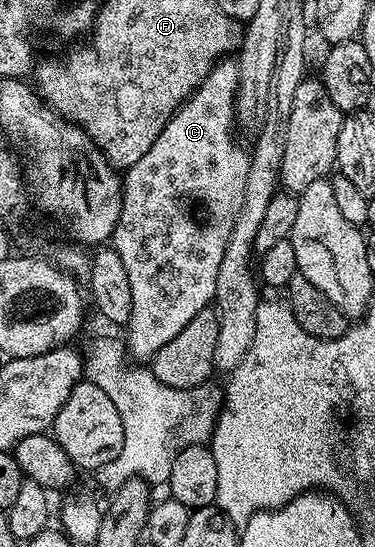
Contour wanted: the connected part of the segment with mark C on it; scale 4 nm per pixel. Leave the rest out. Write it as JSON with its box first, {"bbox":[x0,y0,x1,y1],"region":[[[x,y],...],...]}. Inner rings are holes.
{"bbox":[110,58,251,362],"region":[[[225,58],[215,64],[210,70],[210,74],[206,74],[204,81],[198,85],[188,96],[188,99],[177,108],[176,113],[170,118],[170,122],[166,122],[166,126],[158,134],[158,138],[154,138],[154,146],[150,146],[150,150],[146,150],[146,154],[142,154],[142,158],[138,158],[138,162],[134,162],[134,166],[126,169],[122,176],[122,214],[118,214],[118,226],[112,232],[110,241],[111,247],[115,248],[118,258],[122,258],[122,263],[126,266],[126,274],[130,274],[130,298],[132,299],[132,309],[130,310],[130,318],[126,325],[126,348],[130,353],[131,359],[136,362],[151,361],[154,354],[158,354],[158,350],[162,350],[162,346],[166,346],[166,342],[170,342],[170,338],[178,338],[178,334],[182,334],[182,326],[186,326],[186,322],[190,322],[190,318],[194,318],[194,314],[198,314],[203,308],[209,307],[216,299],[216,283],[218,282],[218,266],[222,262],[222,254],[226,250],[226,242],[230,238],[230,230],[234,230],[234,218],[238,218],[238,210],[242,210],[242,202],[244,201],[244,179],[246,174],[250,174],[250,158],[251,151],[247,147],[236,141],[236,136],[232,133],[232,127],[237,127],[236,118],[236,91],[238,90],[238,66],[236,60]],[[187,200],[197,200],[198,203],[204,204],[204,212],[208,215],[208,221],[205,224],[196,224],[194,217],[188,213],[188,208],[184,203]]]}

